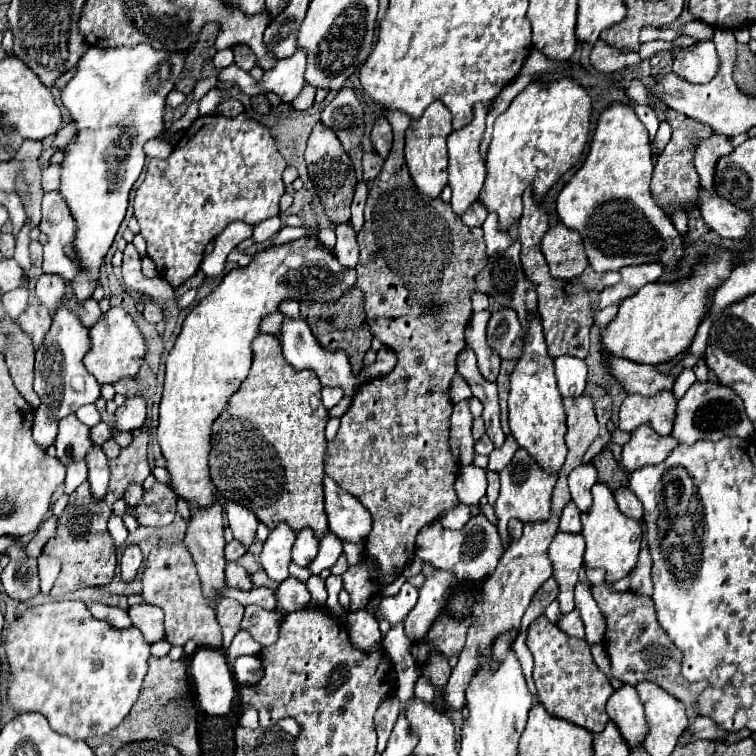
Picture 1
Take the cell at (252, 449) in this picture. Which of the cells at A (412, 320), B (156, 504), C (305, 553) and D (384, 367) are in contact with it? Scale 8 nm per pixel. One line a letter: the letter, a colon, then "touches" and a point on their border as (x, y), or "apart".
A: touches (324, 458)
B: apart
C: touches (311, 530)
D: apart

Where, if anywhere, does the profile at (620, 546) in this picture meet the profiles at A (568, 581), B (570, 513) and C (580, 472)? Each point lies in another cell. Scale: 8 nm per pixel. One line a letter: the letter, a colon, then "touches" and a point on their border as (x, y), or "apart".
A: touches (584, 548)
B: touches (580, 522)
C: touches (592, 498)

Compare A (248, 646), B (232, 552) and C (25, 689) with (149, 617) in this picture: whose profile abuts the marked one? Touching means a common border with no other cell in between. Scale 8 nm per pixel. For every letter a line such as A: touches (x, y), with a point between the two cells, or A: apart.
A: apart
B: apart
C: touches (141, 634)

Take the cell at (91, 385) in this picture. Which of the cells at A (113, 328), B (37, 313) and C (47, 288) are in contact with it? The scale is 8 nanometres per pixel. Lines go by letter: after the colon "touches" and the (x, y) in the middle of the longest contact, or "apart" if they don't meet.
A: touches (83, 357)
B: touches (45, 333)
C: touches (57, 308)

